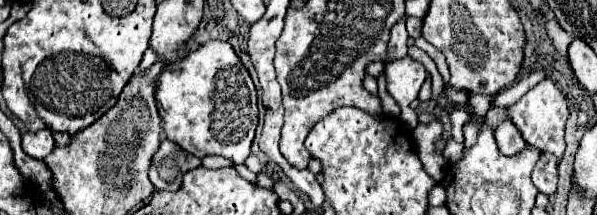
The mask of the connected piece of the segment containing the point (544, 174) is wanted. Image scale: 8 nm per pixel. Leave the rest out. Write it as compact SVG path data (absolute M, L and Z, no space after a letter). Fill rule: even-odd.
M545 152L541 154L539 162L535 164L535 170L533 170L533 184L537 186L539 192L543 194L553 194L557 190L557 174L559 174L559 162L553 154Z

